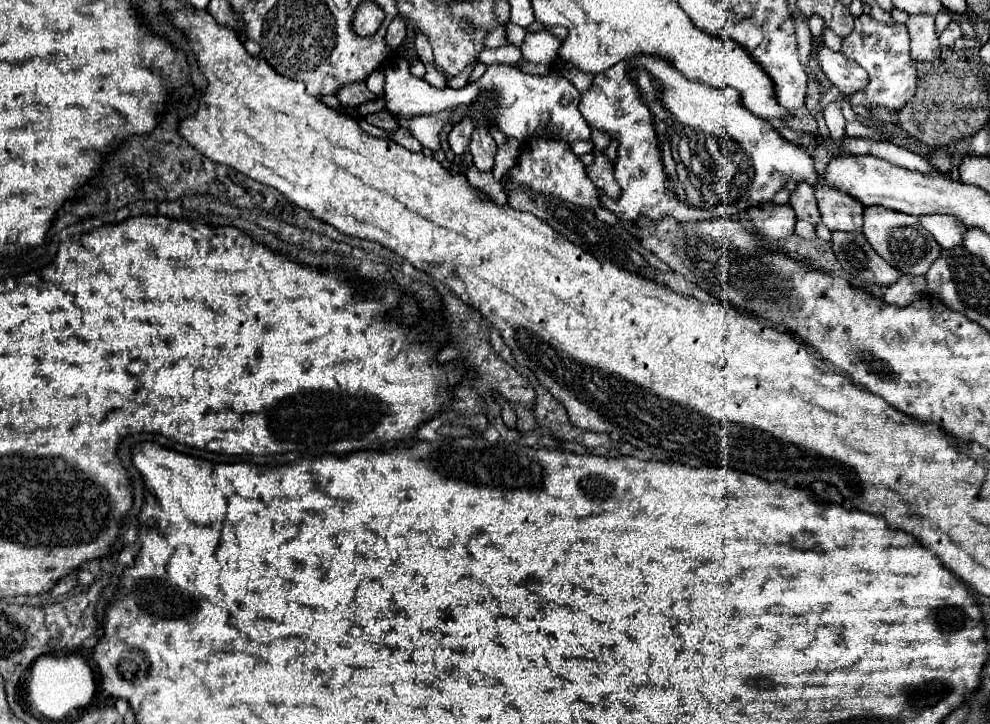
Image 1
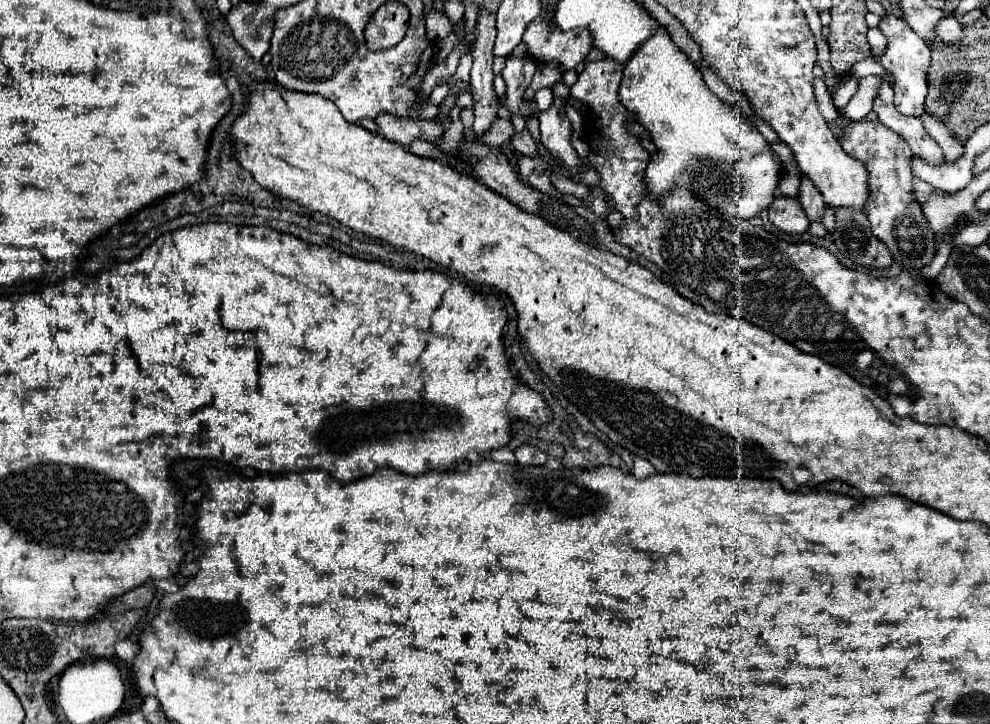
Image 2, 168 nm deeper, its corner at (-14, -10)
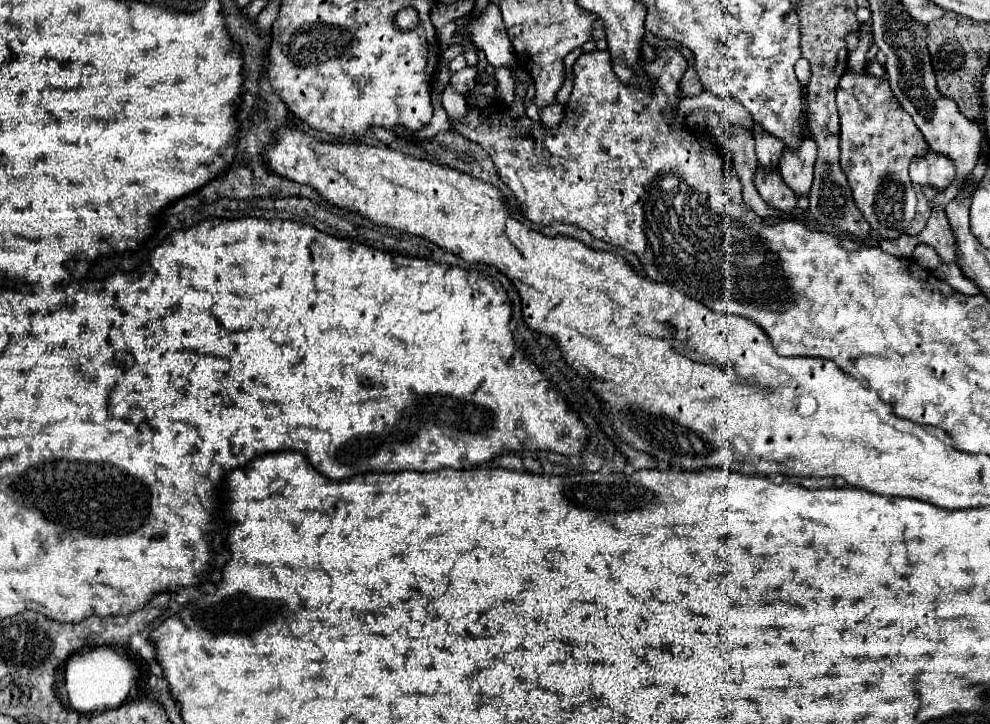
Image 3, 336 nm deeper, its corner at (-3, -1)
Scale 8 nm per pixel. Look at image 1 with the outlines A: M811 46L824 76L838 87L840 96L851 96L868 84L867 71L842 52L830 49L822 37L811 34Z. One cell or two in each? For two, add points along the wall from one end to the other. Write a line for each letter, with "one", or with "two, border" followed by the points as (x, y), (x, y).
A: one

